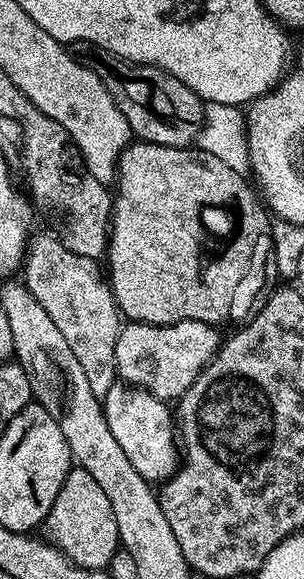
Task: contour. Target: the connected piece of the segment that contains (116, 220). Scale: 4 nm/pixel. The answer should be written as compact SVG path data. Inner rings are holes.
M136 140L121 152L118 181L115 183L114 197L112 199L110 233L106 247L106 263L108 262L106 282L112 291L112 298L116 301L116 306L127 321L149 322L155 326L169 326L182 320L198 320L199 322L210 322L213 324L236 321L236 323L239 323L253 313L254 307L261 297L260 289L264 286L264 273L267 272L268 268L270 270L270 255L273 253L272 227L274 222L267 209L261 208L262 210L259 210L258 207L252 206L256 200L258 202L257 191L252 188L247 190L244 184L246 184L245 179L243 177L233 177L232 170L222 160L218 160L218 157L212 156L199 148L163 146L162 144ZM207 206L212 210L225 210L230 221L240 221L240 223L233 230L224 228L218 231L217 234L211 234L208 231L207 224L204 223L204 209Z

